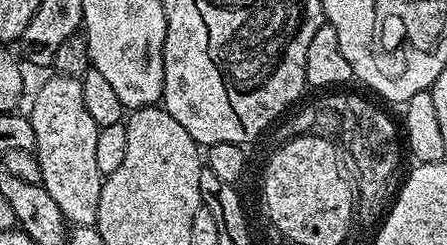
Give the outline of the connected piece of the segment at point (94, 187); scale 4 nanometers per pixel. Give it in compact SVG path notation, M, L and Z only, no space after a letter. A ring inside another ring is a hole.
M55 74L38 88L28 115L32 134L36 134L34 152L42 171L41 186L52 194L60 214L74 226L94 226L100 210L100 190L104 177L96 170L98 124L84 106L82 81L77 76Z

